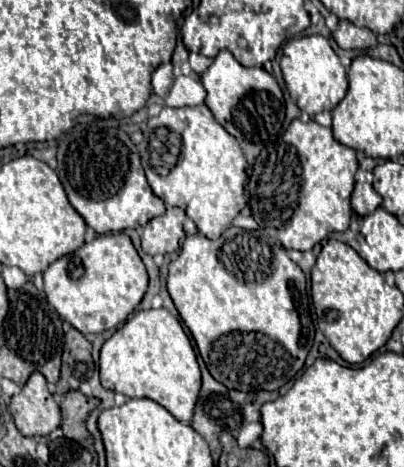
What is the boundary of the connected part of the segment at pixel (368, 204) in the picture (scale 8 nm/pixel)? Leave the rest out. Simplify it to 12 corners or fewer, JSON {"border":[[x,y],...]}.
{"border":[[356,184],[352,208],[358,216],[372,214],[382,204],[372,184]]}

